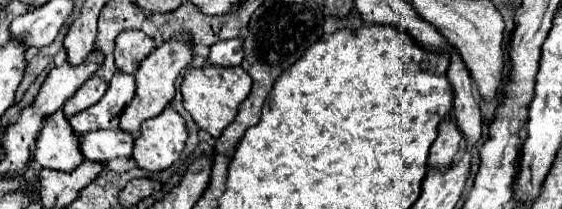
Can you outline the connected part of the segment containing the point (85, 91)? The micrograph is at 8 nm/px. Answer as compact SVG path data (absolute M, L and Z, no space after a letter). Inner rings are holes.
M91 77L87 83L83 83L77 93L63 105L65 117L71 117L91 105L95 105L107 91L107 81L101 77Z

